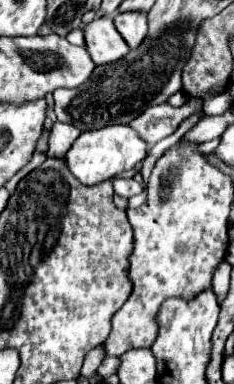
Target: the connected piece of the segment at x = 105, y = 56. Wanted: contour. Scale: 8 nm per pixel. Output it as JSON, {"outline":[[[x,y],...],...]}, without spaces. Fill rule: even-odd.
{"outline":[[[96,17],[92,23],[84,27],[86,35],[86,49],[96,65],[106,65],[122,59],[130,47],[122,39],[122,35],[116,31],[112,17]]]}

